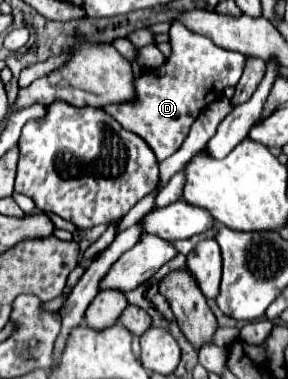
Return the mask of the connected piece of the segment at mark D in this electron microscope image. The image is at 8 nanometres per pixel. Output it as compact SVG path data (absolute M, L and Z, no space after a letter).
M180 21L172 23L170 45L172 55L162 67L152 71L146 69L140 79L134 79L138 93L136 103L104 107L104 111L112 115L124 129L140 135L150 145L158 161L164 161L180 149L198 113L208 103L212 103L228 85L234 87L240 81L246 63L244 55L214 45L210 37L190 31Z

